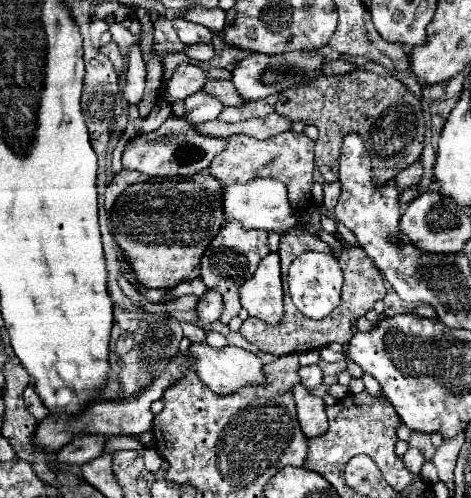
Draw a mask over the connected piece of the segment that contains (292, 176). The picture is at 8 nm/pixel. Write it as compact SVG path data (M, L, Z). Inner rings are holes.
M280 133L268 139L254 139L248 135L232 135L226 139L226 149L210 163L208 175L222 183L250 181L256 177L278 179L288 187L288 203L296 213L306 211L312 203L312 171L314 171L314 141L304 133Z

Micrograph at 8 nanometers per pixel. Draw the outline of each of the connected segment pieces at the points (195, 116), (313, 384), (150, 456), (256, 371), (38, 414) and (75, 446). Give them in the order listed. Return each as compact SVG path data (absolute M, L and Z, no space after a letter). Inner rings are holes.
M198 91L198 93L190 95L184 101L184 105L186 105L184 119L190 125L196 125L196 123L202 123L202 121L208 121L208 119L216 119L218 113L224 107L218 99L214 99L212 95L206 95L204 91Z
M318 365L300 367L300 377L302 377L302 385L308 389L316 389L316 387L324 385L324 373Z
M150 447L150 449L146 449L144 451L144 463L146 463L146 469L148 471L158 471L160 469L160 465L162 465L162 457L160 457L160 453L154 449L154 447Z
M190 343L190 353L194 355L194 365L196 365L196 373L198 377L214 391L214 393L220 393L220 395L226 395L230 391L236 391L238 387L242 385L248 385L250 379L252 383L262 383L262 361L246 351L246 349L240 349L240 347L222 347L222 349L214 349L206 343Z
M28 385L26 391L24 391L24 403L26 403L26 409L28 409L38 421L42 421L42 419L46 417L46 407L40 397L36 395L36 391L34 391L32 385Z
M86 435L86 437L74 439L72 443L68 443L64 449L56 453L58 465L84 465L100 457L104 443L106 443L106 437L100 437L100 435Z

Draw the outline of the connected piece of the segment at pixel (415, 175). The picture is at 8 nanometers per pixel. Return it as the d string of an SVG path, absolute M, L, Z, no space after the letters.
M412 163L410 167L406 167L406 171L400 171L400 175L396 175L394 183L398 183L398 189L404 191L408 187L414 187L422 177L422 165L420 163Z

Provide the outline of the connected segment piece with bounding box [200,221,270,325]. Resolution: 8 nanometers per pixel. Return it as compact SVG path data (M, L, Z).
M238 221L224 223L222 231L218 231L218 235L210 243L210 247L204 251L202 263L200 263L200 279L204 281L206 287L218 289L224 295L224 311L222 311L222 317L220 317L220 321L224 325L228 325L230 319L236 317L238 311L240 311L238 287L256 271L260 259L268 253L270 253L268 233L266 231L248 231Z

